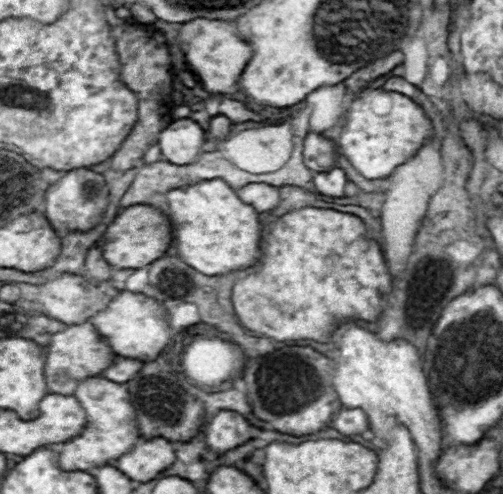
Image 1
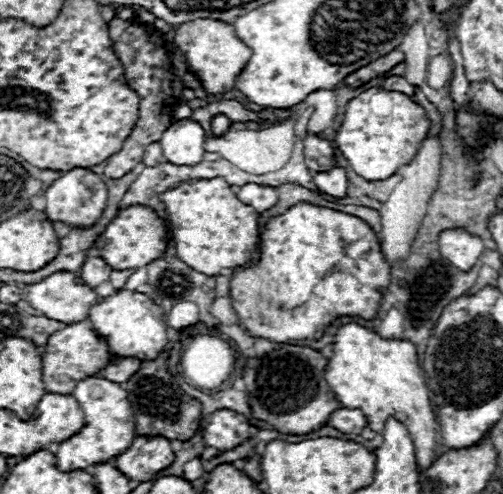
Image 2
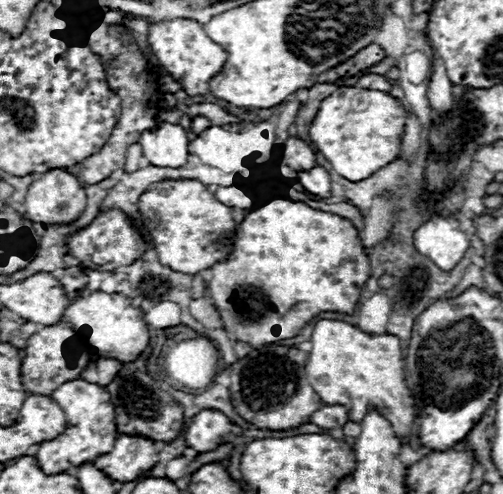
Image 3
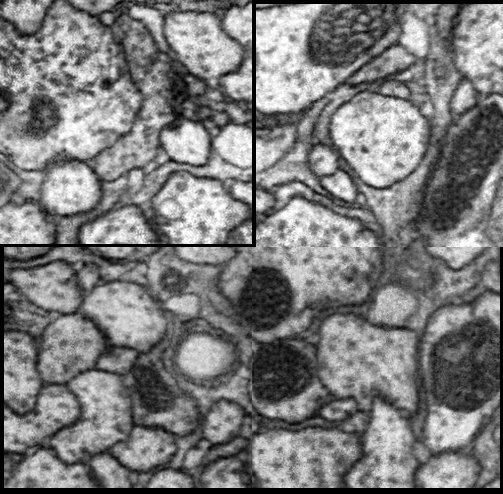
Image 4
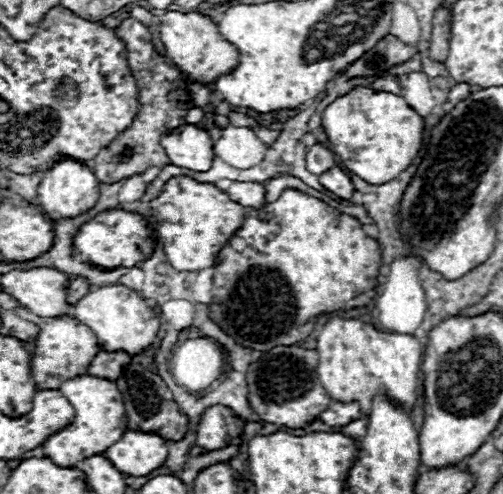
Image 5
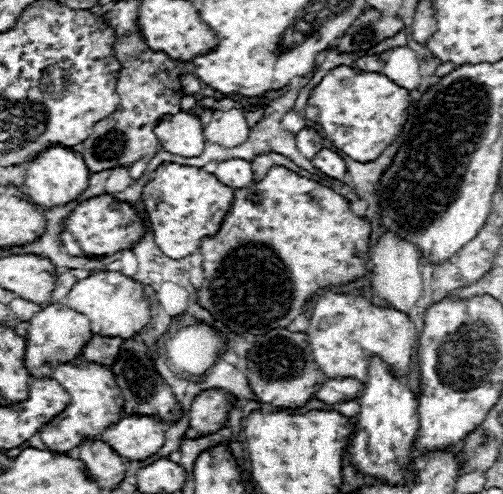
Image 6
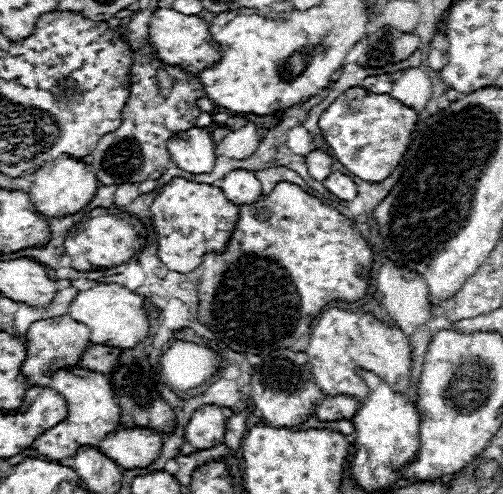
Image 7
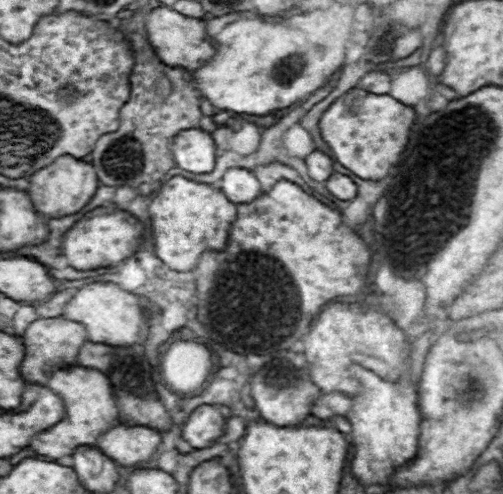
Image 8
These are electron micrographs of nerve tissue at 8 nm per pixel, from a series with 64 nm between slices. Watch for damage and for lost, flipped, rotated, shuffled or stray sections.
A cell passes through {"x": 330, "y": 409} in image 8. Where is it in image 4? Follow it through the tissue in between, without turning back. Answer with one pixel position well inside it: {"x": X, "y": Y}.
{"x": 338, "y": 410}

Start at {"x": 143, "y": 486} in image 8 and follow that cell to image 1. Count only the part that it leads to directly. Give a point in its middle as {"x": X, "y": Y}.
{"x": 176, "y": 493}

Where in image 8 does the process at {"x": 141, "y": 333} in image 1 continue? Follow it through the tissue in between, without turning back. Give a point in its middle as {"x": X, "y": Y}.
{"x": 108, "y": 315}

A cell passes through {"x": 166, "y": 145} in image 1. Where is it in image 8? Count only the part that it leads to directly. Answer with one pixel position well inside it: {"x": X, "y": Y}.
{"x": 195, "y": 152}

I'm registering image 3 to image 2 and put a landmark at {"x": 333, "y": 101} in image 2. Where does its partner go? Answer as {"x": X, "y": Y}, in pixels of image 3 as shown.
{"x": 312, "y": 100}

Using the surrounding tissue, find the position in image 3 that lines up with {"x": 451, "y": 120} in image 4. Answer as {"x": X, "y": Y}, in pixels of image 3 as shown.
{"x": 426, "y": 113}

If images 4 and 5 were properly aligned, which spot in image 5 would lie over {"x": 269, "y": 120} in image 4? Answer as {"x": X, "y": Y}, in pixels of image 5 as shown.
{"x": 265, "y": 116}

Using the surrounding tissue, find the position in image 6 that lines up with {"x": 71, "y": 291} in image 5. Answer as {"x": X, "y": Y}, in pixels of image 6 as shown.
{"x": 65, "y": 280}

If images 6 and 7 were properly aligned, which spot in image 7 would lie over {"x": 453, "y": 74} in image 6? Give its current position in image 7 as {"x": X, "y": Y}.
{"x": 466, "y": 99}

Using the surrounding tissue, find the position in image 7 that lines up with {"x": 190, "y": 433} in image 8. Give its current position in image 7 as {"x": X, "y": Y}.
{"x": 190, "y": 433}

